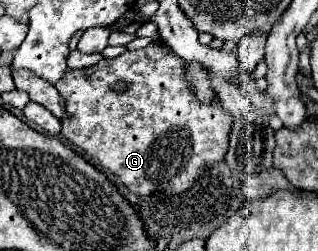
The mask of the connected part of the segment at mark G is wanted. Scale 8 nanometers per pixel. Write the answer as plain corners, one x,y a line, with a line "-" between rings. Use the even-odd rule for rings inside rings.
150,43
144,49
124,51
120,57
104,57
86,69
66,69
56,89
66,99
68,119
62,119
62,137
84,151
88,159
98,159
102,167
118,175
120,181
138,195
150,195
156,191
184,193
192,181
206,169
206,163
218,163
228,151
228,133
232,127
230,113
214,97
210,103
202,103
196,93
190,91
186,81
186,61
180,59
168,45
-
118,79
128,81
128,91
114,93
110,89

